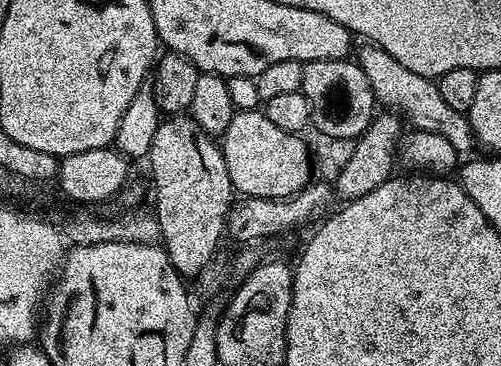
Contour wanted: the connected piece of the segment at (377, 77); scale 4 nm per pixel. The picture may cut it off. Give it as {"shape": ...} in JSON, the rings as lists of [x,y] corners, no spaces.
{"shape":[[[368,43],[362,44],[362,49],[358,48],[355,53],[355,60],[361,66],[363,75],[367,75],[367,83],[371,83],[371,91],[376,104],[382,110],[395,113],[398,117],[409,121],[414,130],[430,132],[434,135],[441,135],[447,139],[448,143],[454,147],[459,155],[469,155],[477,145],[477,136],[471,131],[471,123],[466,114],[455,111],[439,95],[439,87],[432,77],[415,75],[415,71],[407,71],[403,63],[395,63],[387,51],[383,51],[377,45]]]}

